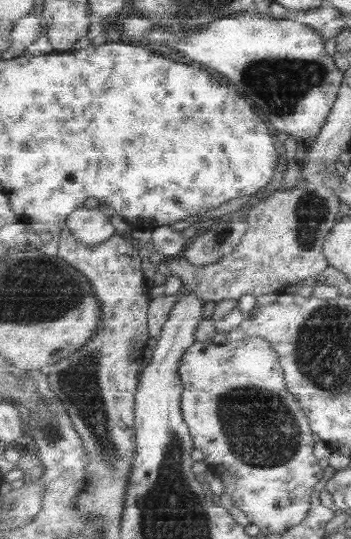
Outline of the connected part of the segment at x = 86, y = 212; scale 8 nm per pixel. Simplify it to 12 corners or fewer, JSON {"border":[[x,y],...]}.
{"border":[[99,208],[77,209],[67,220],[87,246],[110,241],[118,230]]}

